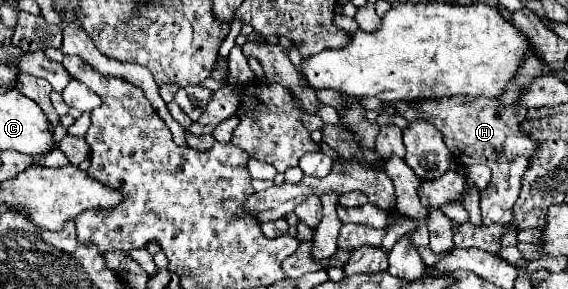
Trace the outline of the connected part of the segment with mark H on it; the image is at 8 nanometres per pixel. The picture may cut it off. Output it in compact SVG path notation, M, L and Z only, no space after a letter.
M452 96L448 100L440 100L440 104L392 104L398 108L398 114L404 116L408 122L414 120L426 120L430 124L434 124L440 134L444 136L444 142L448 146L448 150L452 152L456 162L462 164L484 164L488 168L492 168L492 180L488 184L488 188L484 192L480 192L480 210L482 210L482 220L484 224L502 224L502 226L512 226L512 218L514 218L514 202L516 196L520 192L520 180L524 170L530 164L530 158L534 156L534 152L540 148L538 142L534 142L530 136L524 136L520 130L520 124L526 118L526 108L520 104L514 106L498 106L496 100L490 98L480 98L474 102L466 102L460 100L460 96Z

